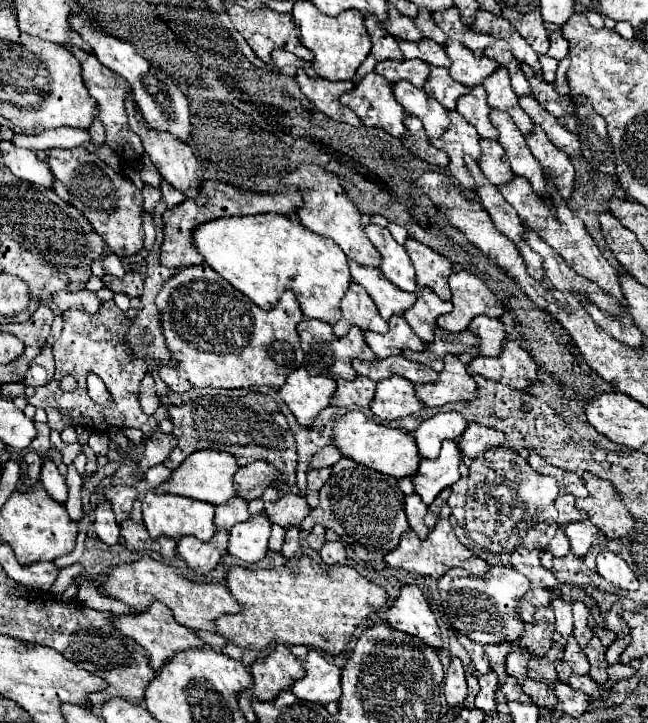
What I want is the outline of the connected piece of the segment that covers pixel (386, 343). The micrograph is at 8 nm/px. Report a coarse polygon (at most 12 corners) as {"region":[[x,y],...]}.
{"region":[[400,314],[388,320],[386,334],[362,332],[376,358],[404,348],[424,350]]}

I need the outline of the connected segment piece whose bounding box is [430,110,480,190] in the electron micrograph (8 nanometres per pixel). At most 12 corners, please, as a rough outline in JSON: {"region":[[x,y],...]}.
{"region":[[448,110],[448,130],[430,144],[448,154],[448,170],[474,190],[464,156],[480,158],[480,136],[462,114]]}

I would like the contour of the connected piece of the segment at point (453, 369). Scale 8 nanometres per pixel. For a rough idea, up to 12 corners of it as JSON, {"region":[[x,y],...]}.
{"region":[[454,354],[436,382],[416,386],[430,408],[476,396],[476,382]]}

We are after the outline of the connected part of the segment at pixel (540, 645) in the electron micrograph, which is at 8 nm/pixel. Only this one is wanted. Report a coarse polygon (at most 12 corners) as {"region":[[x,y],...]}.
{"region":[[542,606],[524,624],[518,646],[544,656],[552,646],[554,610]]}

